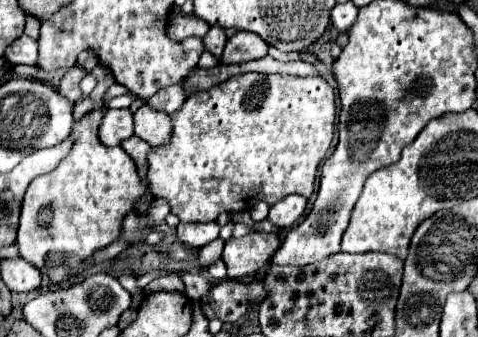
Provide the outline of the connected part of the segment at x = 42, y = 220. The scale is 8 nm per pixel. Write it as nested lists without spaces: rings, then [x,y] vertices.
[[[101,65],[93,69],[93,75],[97,77],[97,87],[89,97],[97,103],[95,109],[73,123],[71,135],[75,137],[75,145],[59,167],[31,181],[19,219],[19,257],[49,275],[53,285],[75,281],[81,275],[83,261],[115,243],[121,235],[125,215],[147,193],[147,185],[139,179],[133,159],[121,147],[105,147],[97,137],[103,117],[103,95],[115,79]]]

